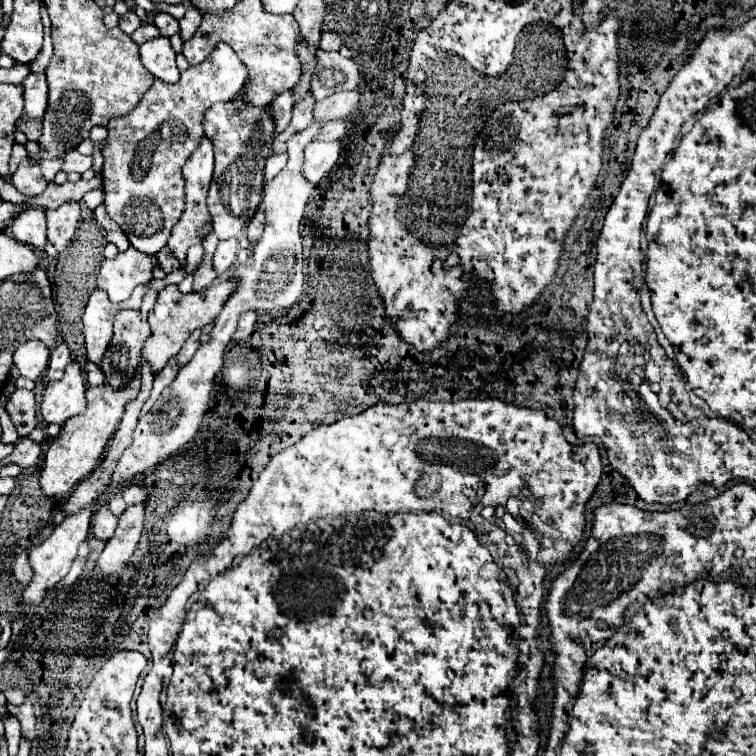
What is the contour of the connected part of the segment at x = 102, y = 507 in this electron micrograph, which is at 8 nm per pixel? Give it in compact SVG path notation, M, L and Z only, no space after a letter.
M102 502L96 506L94 510L94 522L92 522L92 534L102 540L102 542L108 542L112 536L114 536L114 530L116 530L116 524L118 524L118 518L110 512L108 504Z

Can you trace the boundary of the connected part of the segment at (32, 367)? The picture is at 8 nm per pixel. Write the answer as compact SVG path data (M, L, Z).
M26 342L16 348L14 366L18 368L20 376L36 382L46 370L48 358L50 358L50 350L42 342Z

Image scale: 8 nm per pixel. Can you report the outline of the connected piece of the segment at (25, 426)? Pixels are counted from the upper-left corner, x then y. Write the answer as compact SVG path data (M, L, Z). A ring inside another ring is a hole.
M16 388L14 394L8 398L6 412L10 414L10 418L12 418L20 436L28 436L38 424L38 420L36 420L36 400L34 400L34 394L30 390Z

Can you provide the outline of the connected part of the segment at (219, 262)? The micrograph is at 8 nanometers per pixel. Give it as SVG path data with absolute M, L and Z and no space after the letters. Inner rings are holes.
M232 238L232 240L222 240L216 248L216 254L214 254L214 270L216 274L226 274L234 262L236 262L236 256L238 256L238 240Z

